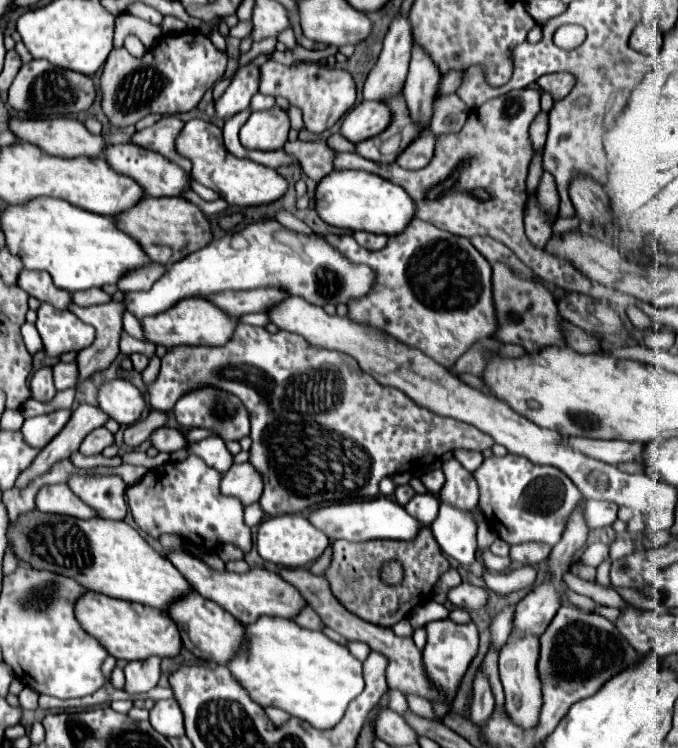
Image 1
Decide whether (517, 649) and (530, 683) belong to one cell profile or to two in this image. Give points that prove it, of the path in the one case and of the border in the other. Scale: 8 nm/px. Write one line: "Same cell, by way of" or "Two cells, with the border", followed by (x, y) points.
Same cell, by way of (526, 675)

